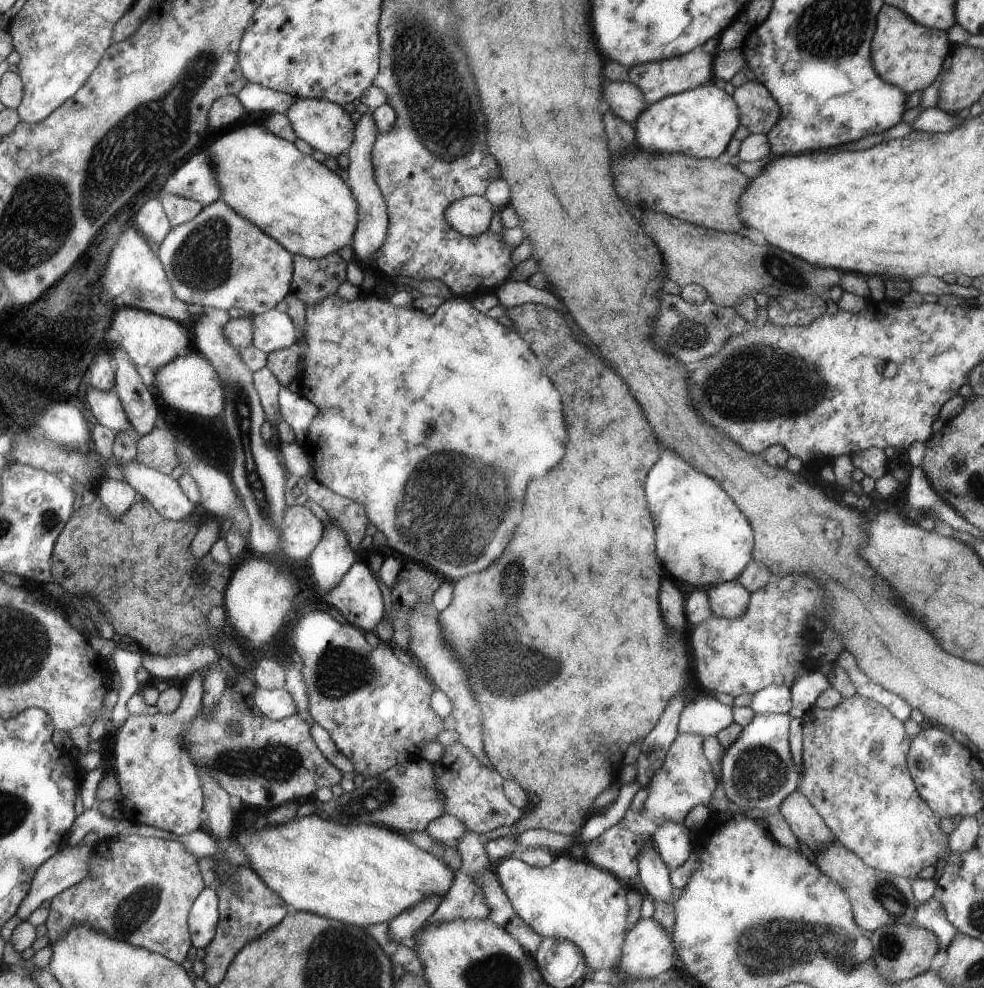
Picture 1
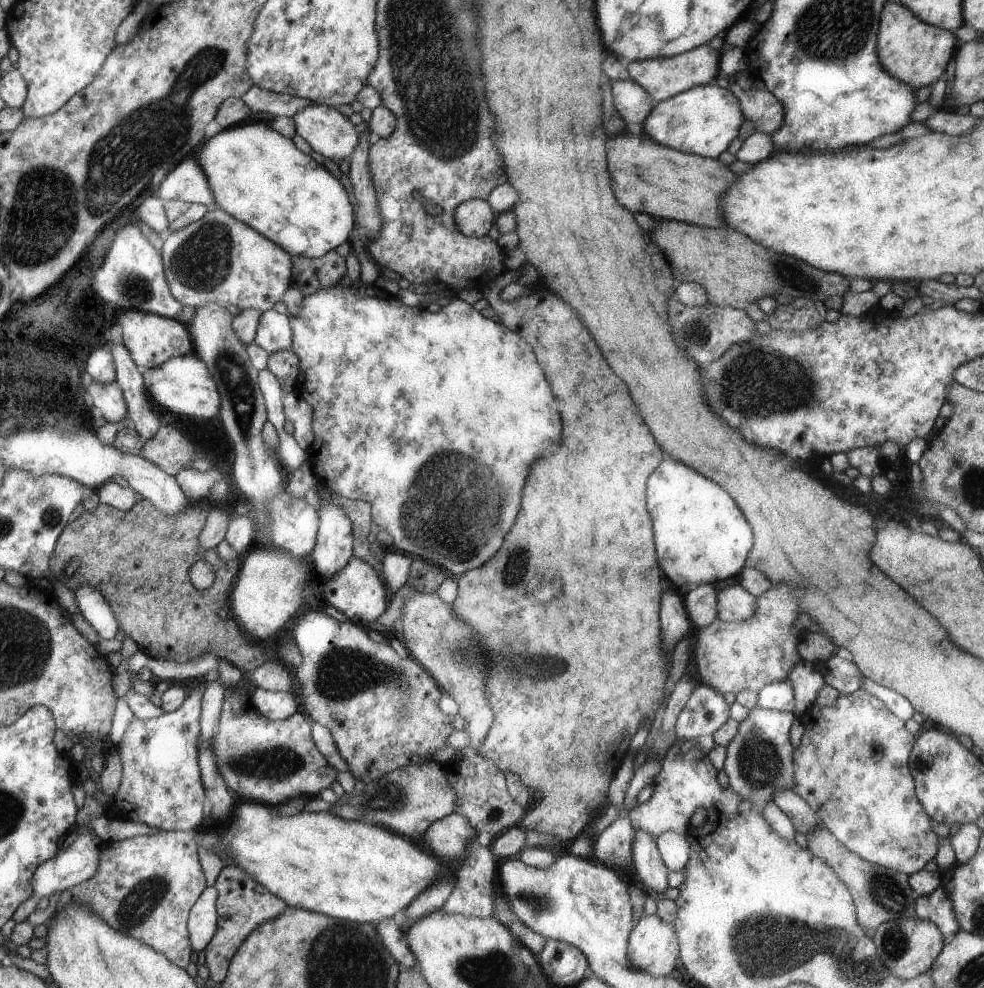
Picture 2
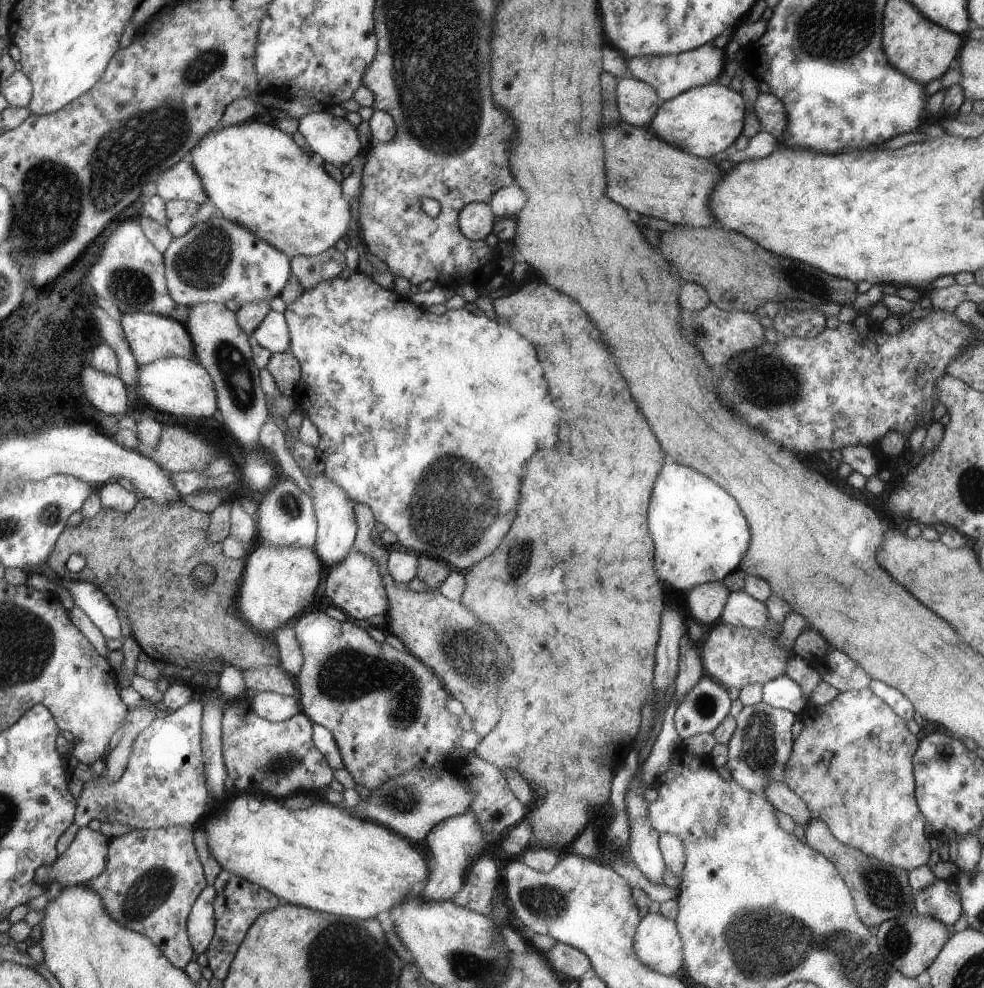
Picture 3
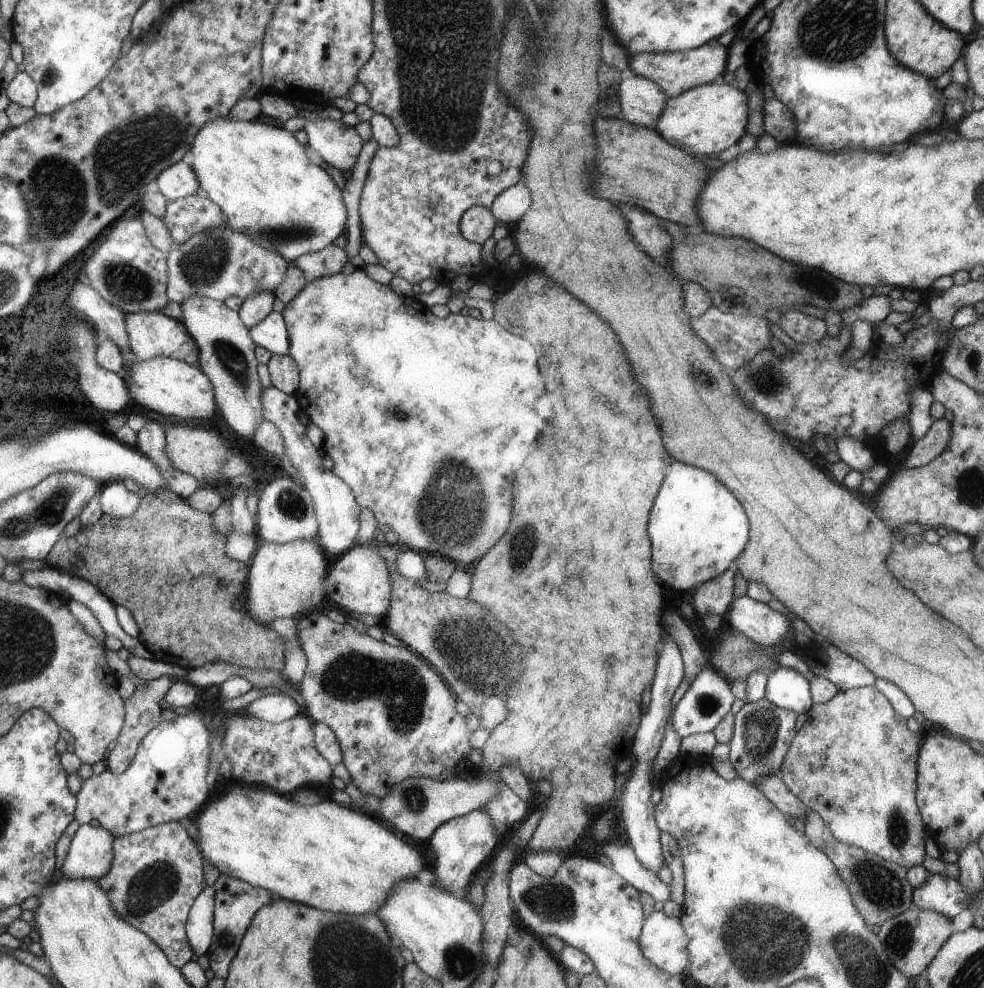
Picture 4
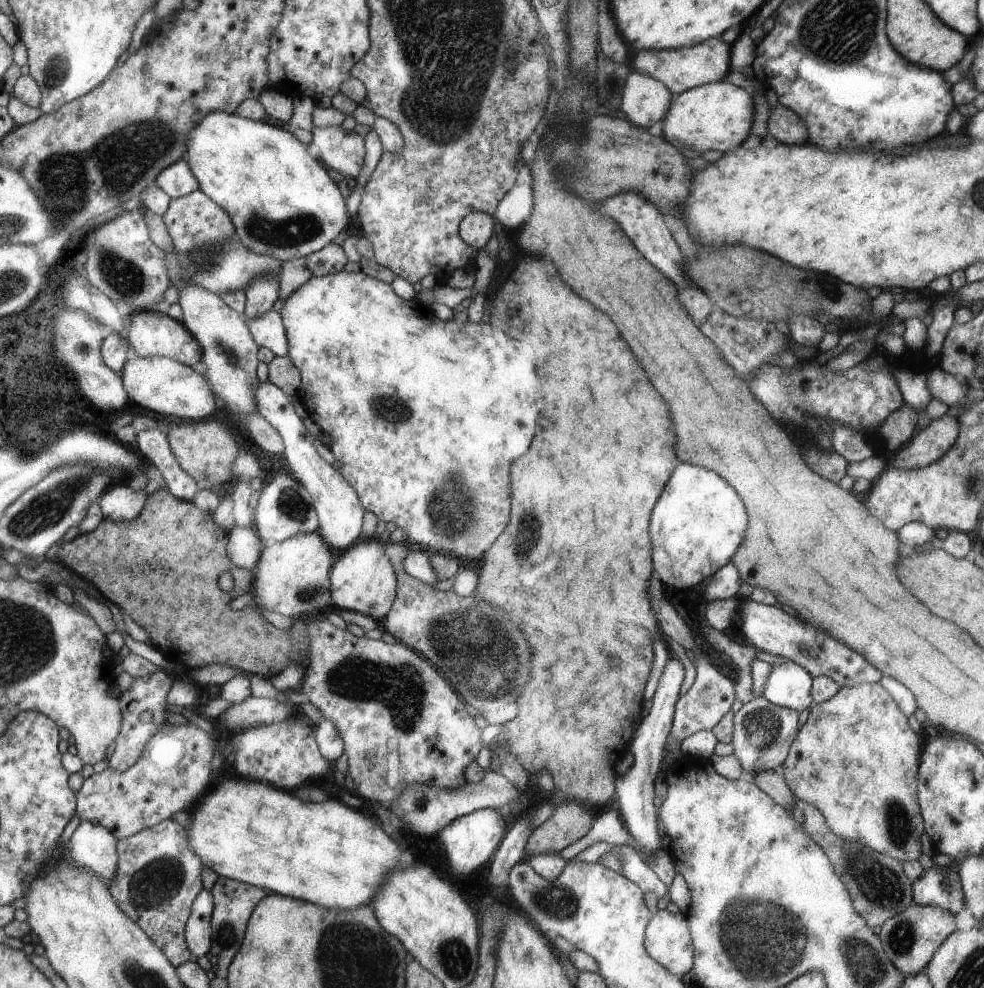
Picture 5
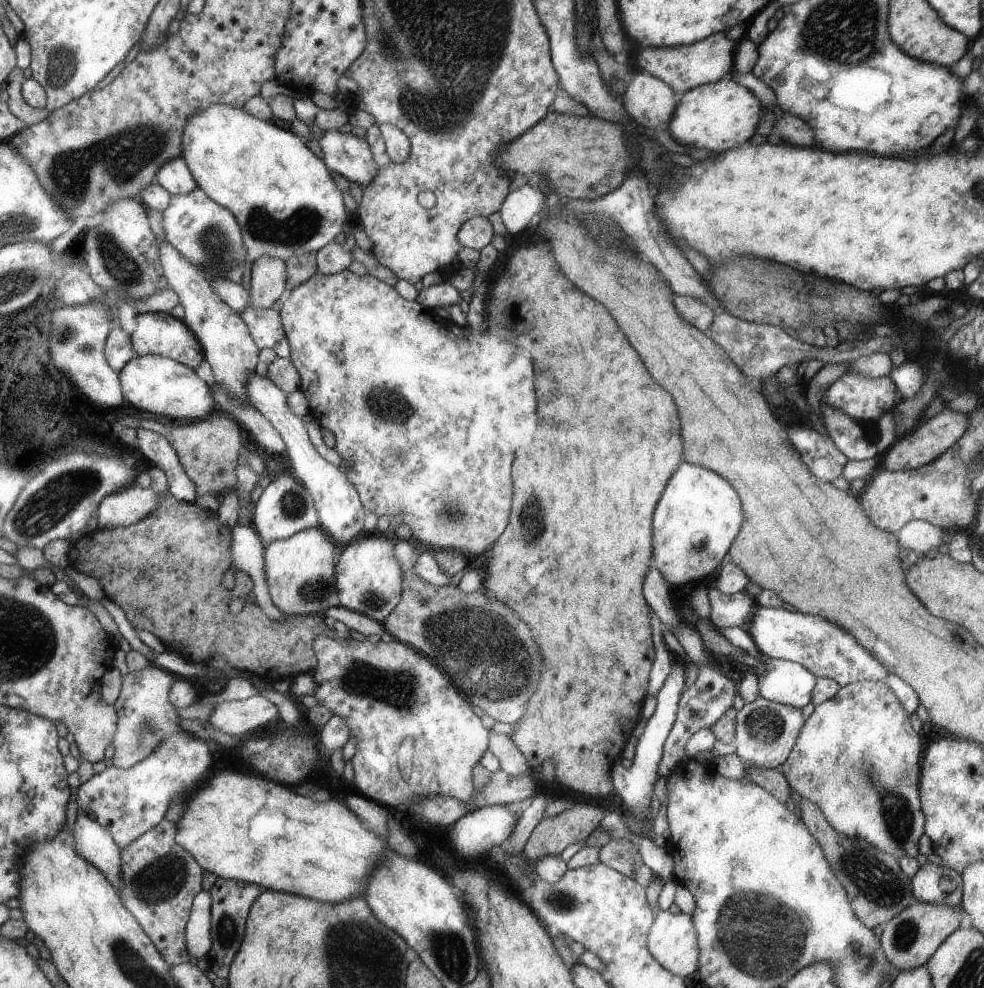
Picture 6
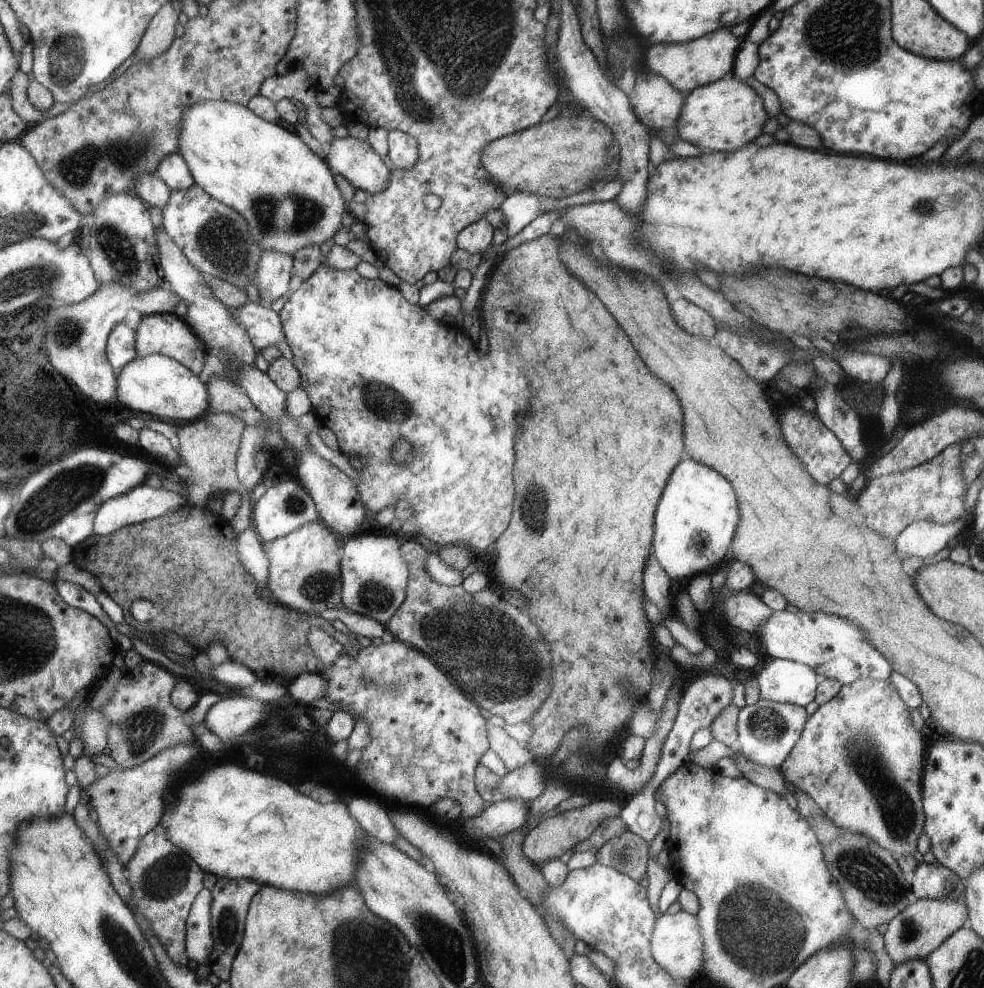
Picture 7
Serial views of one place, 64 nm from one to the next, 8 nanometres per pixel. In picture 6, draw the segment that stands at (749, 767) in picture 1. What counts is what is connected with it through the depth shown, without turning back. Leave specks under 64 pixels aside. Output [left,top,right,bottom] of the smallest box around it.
[735,696,804,768]

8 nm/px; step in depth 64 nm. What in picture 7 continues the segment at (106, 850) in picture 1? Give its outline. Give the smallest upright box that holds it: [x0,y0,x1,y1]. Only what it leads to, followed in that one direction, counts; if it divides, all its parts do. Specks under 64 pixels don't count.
[125,824,205,967]

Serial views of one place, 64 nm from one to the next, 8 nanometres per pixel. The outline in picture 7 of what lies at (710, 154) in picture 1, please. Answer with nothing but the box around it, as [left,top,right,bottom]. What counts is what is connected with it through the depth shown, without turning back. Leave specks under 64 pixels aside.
[678,74,768,152]

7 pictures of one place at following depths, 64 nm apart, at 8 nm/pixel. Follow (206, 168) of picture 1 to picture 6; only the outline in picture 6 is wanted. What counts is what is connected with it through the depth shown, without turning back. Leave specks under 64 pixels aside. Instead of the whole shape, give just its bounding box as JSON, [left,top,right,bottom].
[155,156,197,195]

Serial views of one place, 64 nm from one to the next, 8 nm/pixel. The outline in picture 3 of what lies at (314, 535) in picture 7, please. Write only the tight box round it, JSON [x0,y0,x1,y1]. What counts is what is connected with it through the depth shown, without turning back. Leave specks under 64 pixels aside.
[239,542,323,634]

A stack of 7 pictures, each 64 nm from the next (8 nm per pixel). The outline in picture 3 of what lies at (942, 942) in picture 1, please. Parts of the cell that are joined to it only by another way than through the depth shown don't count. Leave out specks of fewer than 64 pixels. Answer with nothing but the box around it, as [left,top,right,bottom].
[914,879,963,926]

